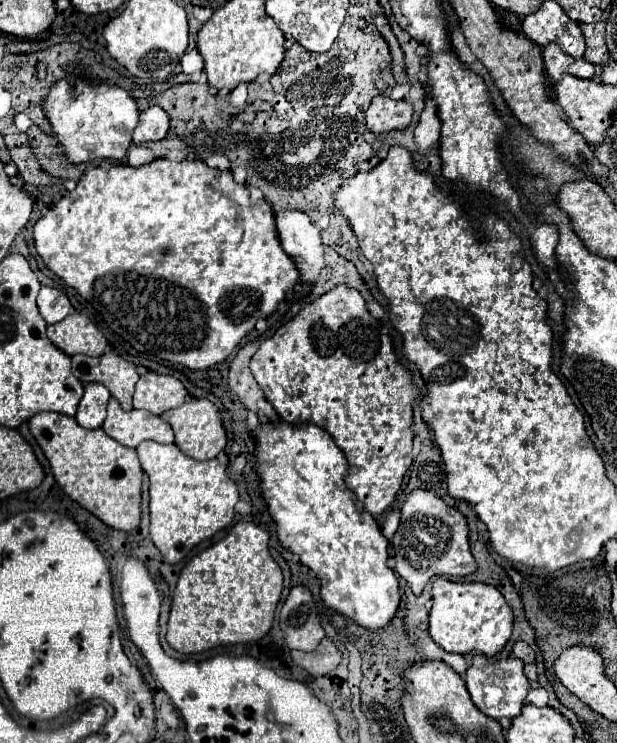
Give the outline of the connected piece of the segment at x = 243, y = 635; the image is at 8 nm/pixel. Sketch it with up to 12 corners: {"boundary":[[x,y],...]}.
{"boundary":[[241,520],[183,566],[167,642],[259,640],[283,572]]}

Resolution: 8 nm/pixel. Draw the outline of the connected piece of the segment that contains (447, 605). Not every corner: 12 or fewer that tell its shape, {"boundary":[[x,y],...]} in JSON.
{"boundary":[[433,582],[429,634],[495,656],[513,612],[495,586]]}

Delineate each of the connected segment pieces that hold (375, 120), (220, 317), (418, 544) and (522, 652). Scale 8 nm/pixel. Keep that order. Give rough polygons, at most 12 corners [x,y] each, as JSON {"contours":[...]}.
{"contours":[[[389,96],[371,100],[365,112],[375,134],[405,130],[413,108]],[[91,168],[37,254],[205,370],[299,282],[229,170]],[[413,490],[391,540],[415,594],[475,570],[465,516]],[[515,642],[513,656],[535,662],[535,652],[527,642]]]}

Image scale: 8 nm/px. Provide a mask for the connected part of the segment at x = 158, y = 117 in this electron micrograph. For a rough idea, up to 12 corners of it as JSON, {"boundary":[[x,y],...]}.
{"boundary":[[161,106],[141,112],[133,142],[163,140],[171,120]]}

